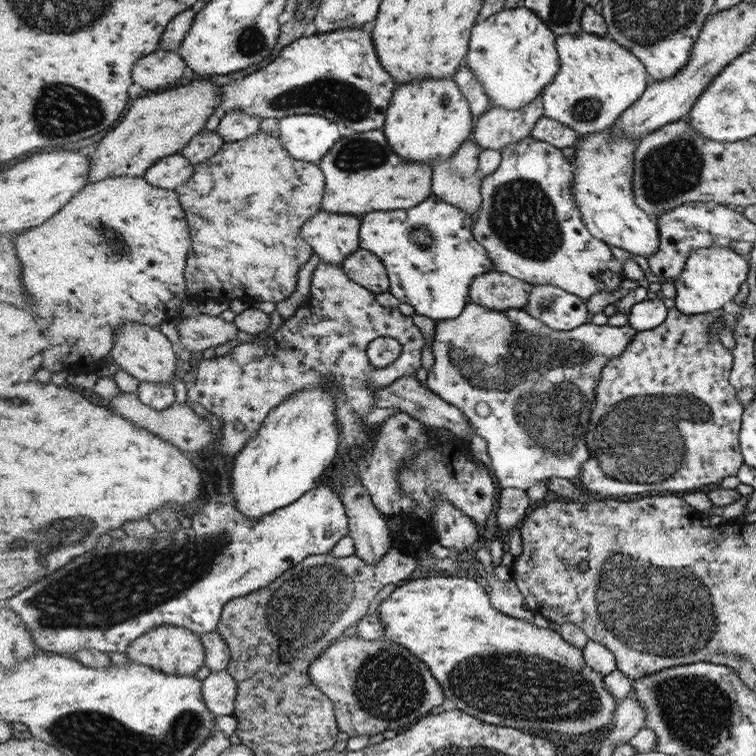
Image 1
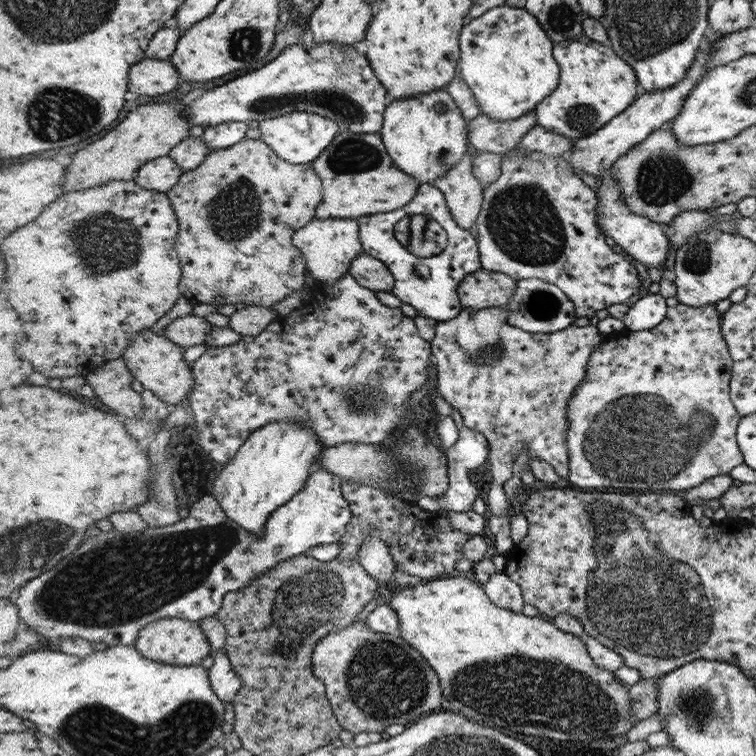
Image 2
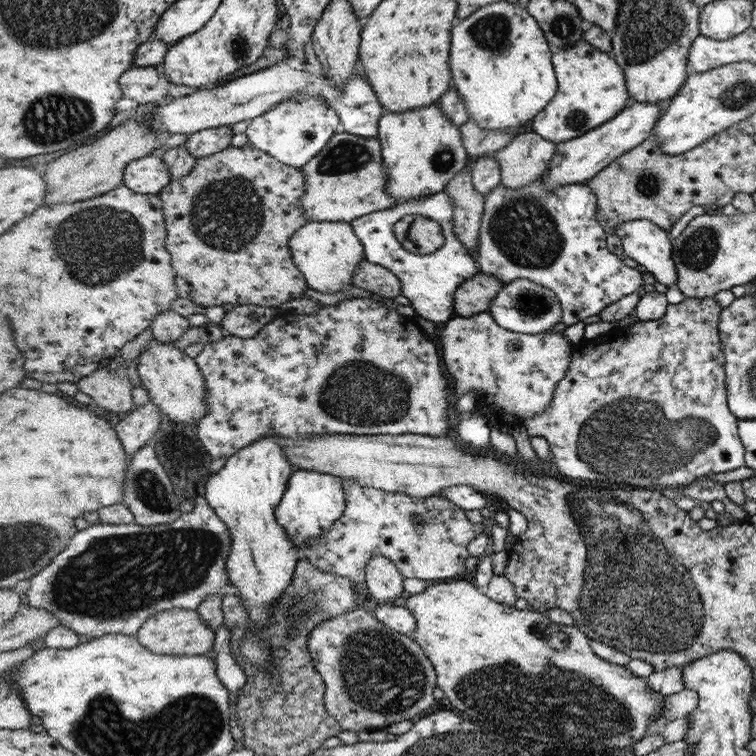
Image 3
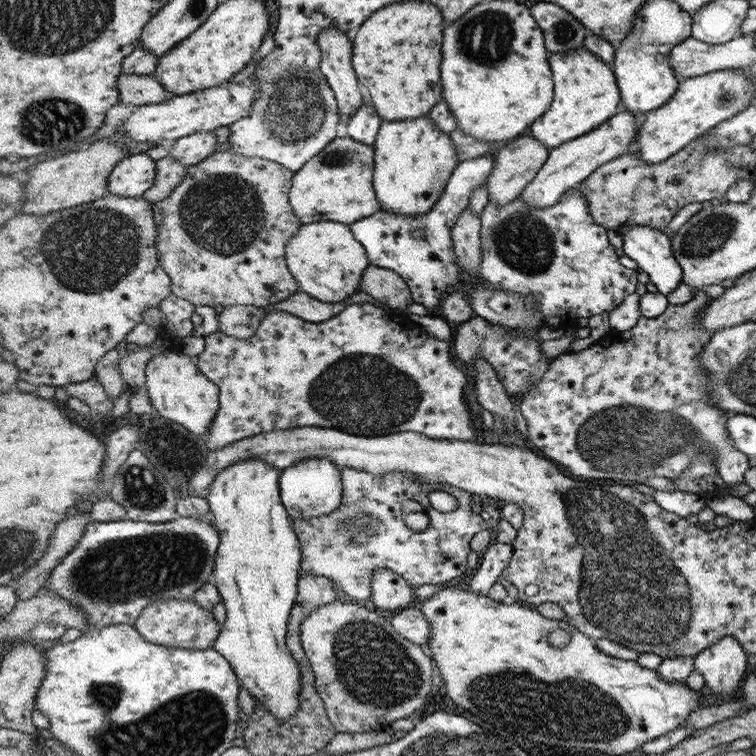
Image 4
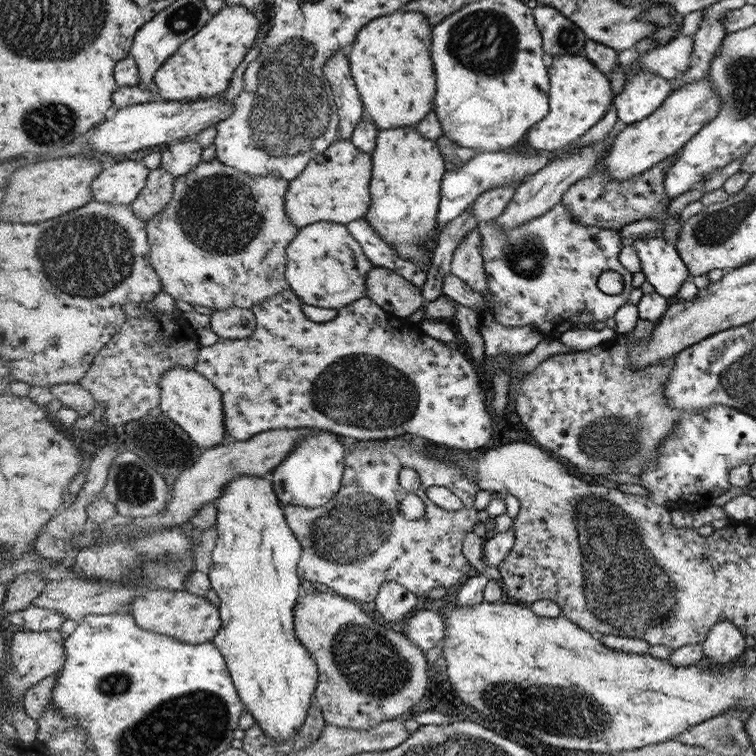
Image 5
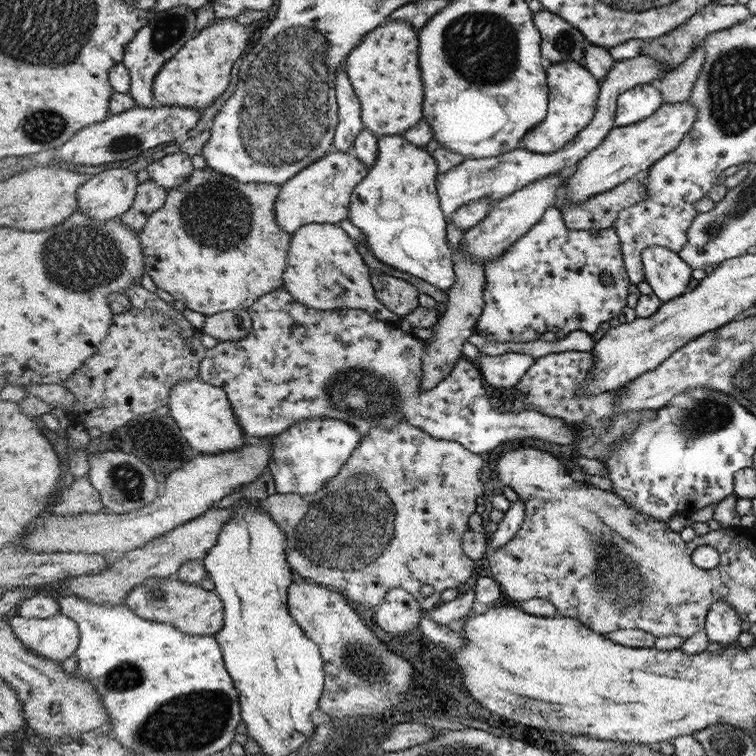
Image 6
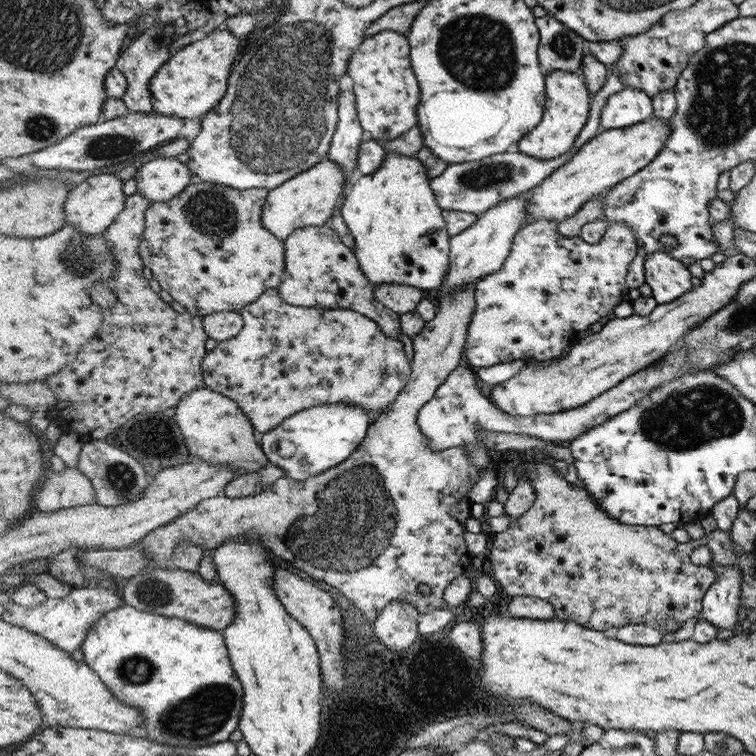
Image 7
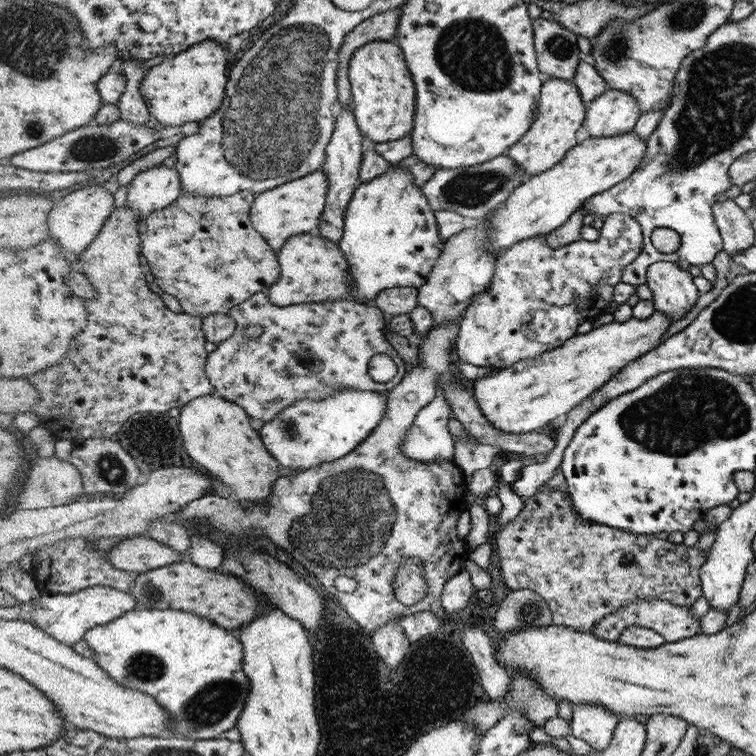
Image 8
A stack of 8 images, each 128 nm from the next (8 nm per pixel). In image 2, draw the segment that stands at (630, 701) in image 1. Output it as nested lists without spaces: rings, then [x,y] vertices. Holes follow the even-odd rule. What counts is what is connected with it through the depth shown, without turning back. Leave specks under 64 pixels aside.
[[[641,679],[632,688],[629,696],[632,698],[630,713],[636,723],[650,717],[658,711],[658,683],[657,679]]]

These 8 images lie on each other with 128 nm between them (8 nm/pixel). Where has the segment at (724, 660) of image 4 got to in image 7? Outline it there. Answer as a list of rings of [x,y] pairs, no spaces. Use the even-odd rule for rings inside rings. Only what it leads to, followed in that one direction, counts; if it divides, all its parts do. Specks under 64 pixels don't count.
[[[718,565],[716,583],[704,593],[700,618],[710,621],[716,628],[734,629],[738,620],[738,604],[742,594],[742,569],[736,565]]]

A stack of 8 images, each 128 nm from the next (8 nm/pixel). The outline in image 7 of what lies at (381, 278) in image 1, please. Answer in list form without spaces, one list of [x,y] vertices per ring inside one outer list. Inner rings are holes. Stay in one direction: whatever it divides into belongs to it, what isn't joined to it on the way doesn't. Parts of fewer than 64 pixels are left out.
[[[380,284],[374,286],[374,296],[382,305],[400,316],[415,311],[427,293],[406,284]]]

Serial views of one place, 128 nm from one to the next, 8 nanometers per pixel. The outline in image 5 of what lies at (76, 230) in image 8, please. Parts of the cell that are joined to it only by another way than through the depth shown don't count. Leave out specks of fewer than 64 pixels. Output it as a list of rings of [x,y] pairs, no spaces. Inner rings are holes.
[[[143,160],[117,162],[94,181],[94,201],[134,204],[143,194],[150,175],[151,170]]]

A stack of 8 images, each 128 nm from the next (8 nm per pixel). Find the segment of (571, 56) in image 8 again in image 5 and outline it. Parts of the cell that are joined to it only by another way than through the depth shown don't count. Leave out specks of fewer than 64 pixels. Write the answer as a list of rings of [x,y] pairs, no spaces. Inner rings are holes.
[[[539,4],[534,10],[536,28],[544,40],[544,52],[550,57],[581,55],[586,47],[587,34],[556,8]]]

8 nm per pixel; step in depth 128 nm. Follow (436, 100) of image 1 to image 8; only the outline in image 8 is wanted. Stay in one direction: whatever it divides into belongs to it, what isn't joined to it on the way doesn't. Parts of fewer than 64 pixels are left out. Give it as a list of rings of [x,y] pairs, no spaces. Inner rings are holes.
[[[398,164],[390,166],[379,178],[362,182],[356,188],[343,222],[344,236],[337,244],[348,260],[348,272],[353,281],[351,296],[353,300],[361,300],[363,305],[371,300],[373,302],[388,288],[411,287],[419,290],[431,275],[432,267],[436,266],[436,261],[444,250],[445,241],[436,224],[435,210],[428,204],[428,198],[424,196],[421,187],[414,184],[412,172],[398,168]]]

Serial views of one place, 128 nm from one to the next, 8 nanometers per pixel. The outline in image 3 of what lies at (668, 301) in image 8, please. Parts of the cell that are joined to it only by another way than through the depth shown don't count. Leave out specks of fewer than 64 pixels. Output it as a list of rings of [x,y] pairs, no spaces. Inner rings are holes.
[[[626,220],[614,227],[617,236],[622,241],[624,254],[632,259],[634,264],[644,266],[646,272],[650,272],[654,279],[663,286],[670,287],[677,284],[679,271],[676,268],[674,259],[674,242],[668,236],[667,229],[660,228],[659,225],[650,220]]]

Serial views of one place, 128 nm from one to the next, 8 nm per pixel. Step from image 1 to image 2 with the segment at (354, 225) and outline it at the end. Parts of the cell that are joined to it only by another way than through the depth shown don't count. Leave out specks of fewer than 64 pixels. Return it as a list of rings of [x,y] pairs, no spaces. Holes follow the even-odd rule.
[[[314,218],[306,227],[295,232],[294,244],[300,248],[300,254],[308,264],[308,272],[315,285],[320,281],[327,281],[327,284],[340,281],[351,268],[352,260],[364,253],[357,219]]]

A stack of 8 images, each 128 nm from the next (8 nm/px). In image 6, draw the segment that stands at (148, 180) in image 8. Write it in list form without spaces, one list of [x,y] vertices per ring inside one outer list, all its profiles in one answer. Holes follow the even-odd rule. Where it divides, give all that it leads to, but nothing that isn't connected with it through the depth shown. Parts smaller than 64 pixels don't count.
[[[181,150],[166,156],[161,155],[146,169],[149,171],[150,179],[168,191],[186,184],[197,170],[192,162],[192,154]]]

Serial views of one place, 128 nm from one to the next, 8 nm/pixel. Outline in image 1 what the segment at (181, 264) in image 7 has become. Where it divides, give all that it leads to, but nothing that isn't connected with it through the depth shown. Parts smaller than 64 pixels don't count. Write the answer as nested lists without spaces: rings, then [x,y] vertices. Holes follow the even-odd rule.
[[[259,131],[250,138],[224,143],[216,156],[195,168],[194,177],[177,188],[194,238],[187,268],[189,295],[200,295],[225,304],[243,298],[253,303],[277,304],[289,298],[296,290],[300,268],[314,251],[302,237],[302,228],[322,209],[326,177],[319,164],[296,160],[278,138]]]

